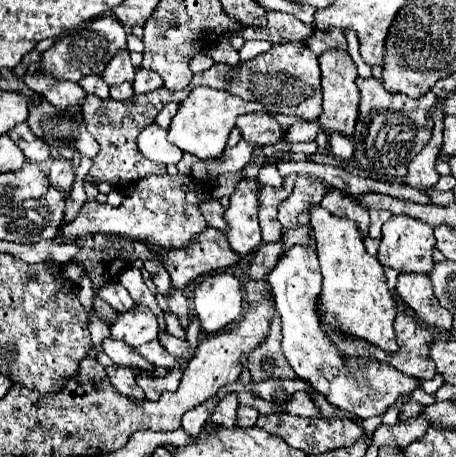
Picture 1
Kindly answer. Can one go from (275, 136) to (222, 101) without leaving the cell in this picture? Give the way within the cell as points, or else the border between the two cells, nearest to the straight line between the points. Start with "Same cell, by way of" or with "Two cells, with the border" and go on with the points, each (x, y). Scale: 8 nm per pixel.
Two cells, with the border (236, 126), (236, 120), (241, 115), (268, 113), (271, 114), (275, 118), (275, 120), (286, 130)

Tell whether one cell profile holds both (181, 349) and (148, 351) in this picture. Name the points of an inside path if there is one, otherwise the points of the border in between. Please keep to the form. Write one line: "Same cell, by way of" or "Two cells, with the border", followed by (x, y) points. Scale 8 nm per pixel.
Two cells, with the border (157, 339), (172, 356), (175, 356), (182, 362)

